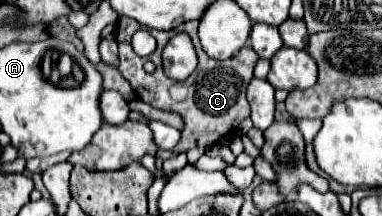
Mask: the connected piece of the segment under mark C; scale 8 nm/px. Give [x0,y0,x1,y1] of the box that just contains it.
[116,16,258,158]

